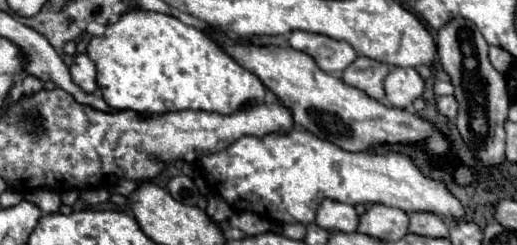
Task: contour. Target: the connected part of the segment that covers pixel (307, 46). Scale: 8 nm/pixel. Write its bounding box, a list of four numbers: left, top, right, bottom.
[289,31,357,73]

